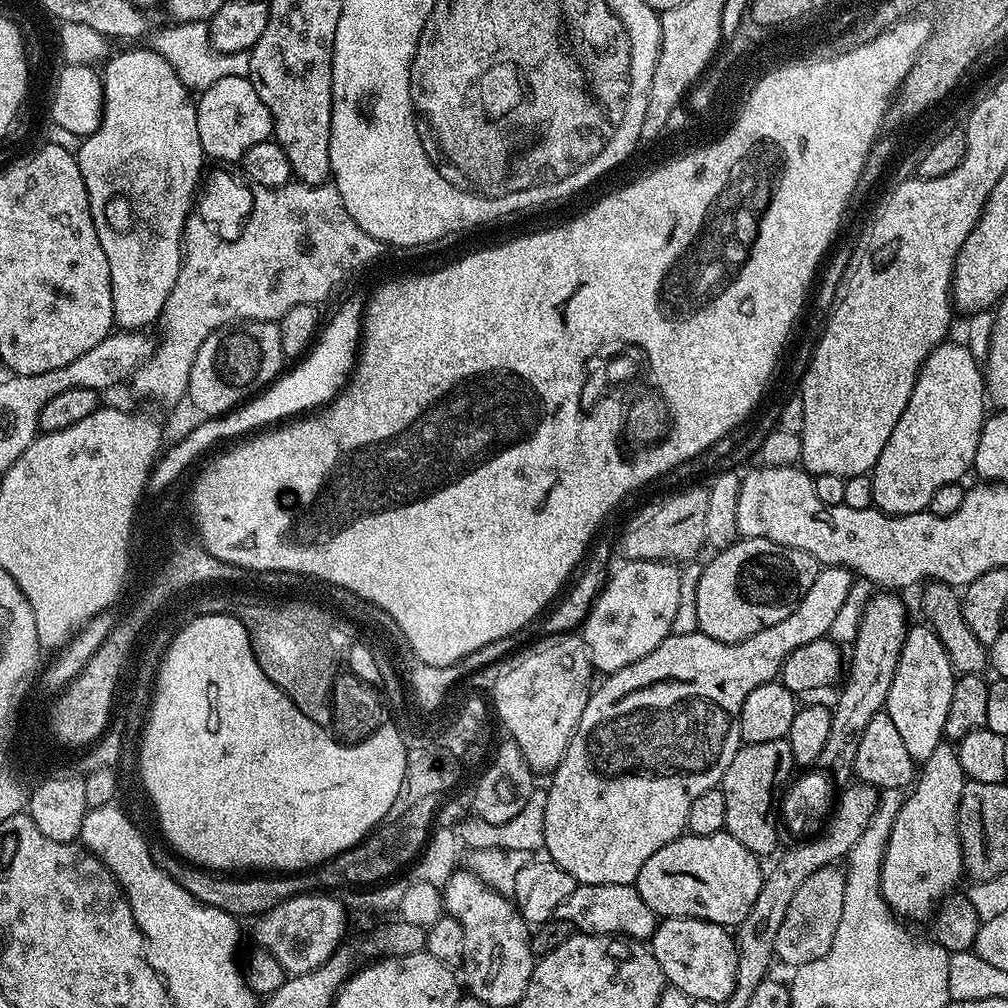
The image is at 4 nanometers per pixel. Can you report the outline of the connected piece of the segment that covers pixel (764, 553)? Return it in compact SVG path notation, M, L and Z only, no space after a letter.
M740 538L704 564L696 583L696 627L718 642L742 642L774 622L782 622L814 586L821 565L810 554L778 546L766 538Z

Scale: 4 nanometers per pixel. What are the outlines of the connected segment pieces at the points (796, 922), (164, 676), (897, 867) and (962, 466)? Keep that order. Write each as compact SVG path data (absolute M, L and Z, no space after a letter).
M829 866L814 870L802 886L790 898L790 906L786 906L786 914L782 917L782 926L778 926L778 935L774 937L774 956L777 961L789 964L795 970L806 962L814 962L814 958L822 958L830 950L834 942L834 934L838 931L838 921L842 919L842 894L844 893L844 874L839 867Z
M210 614L209 616L196 617L176 633L169 644L167 651L164 652L160 662L159 672L156 673L154 683L154 695L150 701L150 711L146 717L146 723L143 727L143 735L140 742L140 758L138 767L138 776L142 781L144 779L144 788L148 791L148 796L152 799L152 804L156 807L156 820L160 823L160 832L165 836L167 847L175 852L177 856L185 859L190 864L196 865L197 868L206 868L217 874L248 874L255 870L260 874L287 874L289 872L303 872L310 868L319 868L328 863L337 856L342 850L352 848L359 844L376 824L384 817L384 815L392 809L394 802L400 793L400 787L404 781L406 774L406 758L408 757L408 748L405 747L396 725L392 722L381 723L376 731L372 732L360 743L343 743L325 725L310 722L310 718L306 718L306 714L302 714L302 710L298 710L298 706L294 706L294 702L290 702L290 698L280 687L274 682L270 682L270 678L266 678L263 668L258 666L258 662L254 658L254 650L252 643L248 637L247 630L242 626L242 622L236 617L230 617L226 614Z
M941 742L933 754L923 760L910 791L905 795L902 810L898 810L898 818L894 818L894 828L890 830L890 838L880 863L880 889L893 912L905 921L927 921L935 913L940 901L957 891L956 883L960 876L965 875L958 830L958 806L965 783L962 762L958 762L955 747L951 743Z
M967 343L937 344L936 349L924 360L922 370L914 382L910 402L898 418L898 426L890 434L890 442L882 446L882 454L872 467L870 477L873 484L872 503L886 516L905 516L927 509L930 498L943 484L963 481L967 472L973 471L974 454L978 450L978 438L986 419L986 381L977 357L968 349Z

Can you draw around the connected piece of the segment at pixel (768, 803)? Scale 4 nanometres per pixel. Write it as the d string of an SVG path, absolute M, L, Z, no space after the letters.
M787 739L741 743L734 754L734 762L726 766L726 774L722 781L726 798L724 827L731 836L738 838L738 842L742 842L742 846L746 846L746 850L750 850L758 858L764 858L767 852L777 851L778 797L789 783L788 775L791 772L794 772L794 765Z

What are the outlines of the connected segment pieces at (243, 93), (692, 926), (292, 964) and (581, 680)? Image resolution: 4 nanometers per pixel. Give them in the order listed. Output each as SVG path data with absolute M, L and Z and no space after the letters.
M247 76L222 78L214 82L214 86L203 89L196 100L196 117L198 142L202 142L202 150L209 161L243 161L250 146L258 146L258 142L273 139L270 110L266 102L258 98L258 90L254 90Z
M669 916L657 923L650 947L665 981L685 992L691 1000L709 1000L720 1006L736 989L736 941L725 925Z
M297 894L275 904L269 912L255 917L252 936L259 947L270 950L278 962L282 962L285 973L309 972L332 957L345 939L348 916L332 894Z
M560 634L555 638L552 638L552 641L550 641L549 644L545 646L545 648L540 648L537 650L537 652L526 653L525 656L513 666L513 668L506 669L505 672L497 678L496 685L494 685L492 688L492 698L490 696L491 703L496 703L497 718L500 719L502 723L504 723L504 728L506 731L508 731L507 735L514 743L516 743L518 750L522 750L522 754L526 758L528 767L532 769L533 773L551 773L562 762L562 758L570 746L570 738L574 734L574 730L582 718L582 710L586 710L586 702L588 701L590 695L590 685L593 683L592 676L594 677L594 669L592 667L591 659L588 655L588 647L584 644L583 635Z

